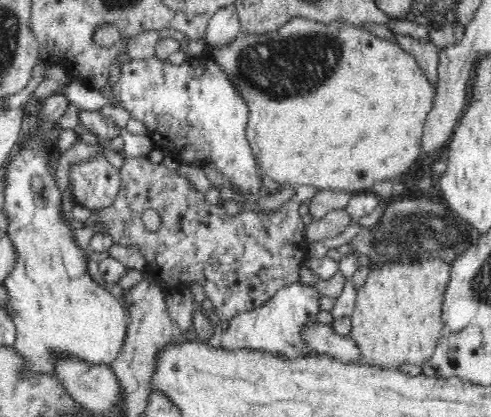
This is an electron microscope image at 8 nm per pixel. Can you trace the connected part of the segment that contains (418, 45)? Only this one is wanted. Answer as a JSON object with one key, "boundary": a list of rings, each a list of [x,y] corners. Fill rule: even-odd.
{"boundary":[[[396,34],[395,42],[403,50],[414,55],[418,61],[418,65],[426,73],[426,77],[437,87],[437,64],[441,49],[431,43],[431,41],[425,42],[424,40],[412,38],[409,35]]]}

